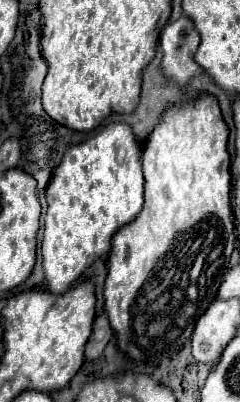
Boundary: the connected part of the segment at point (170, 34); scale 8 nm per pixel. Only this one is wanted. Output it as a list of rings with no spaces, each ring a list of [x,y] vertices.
[[[179,17],[173,23],[167,23],[161,33],[161,49],[163,49],[163,73],[177,83],[187,83],[197,75],[199,65],[193,55],[199,45],[199,33],[193,27],[189,17]]]

